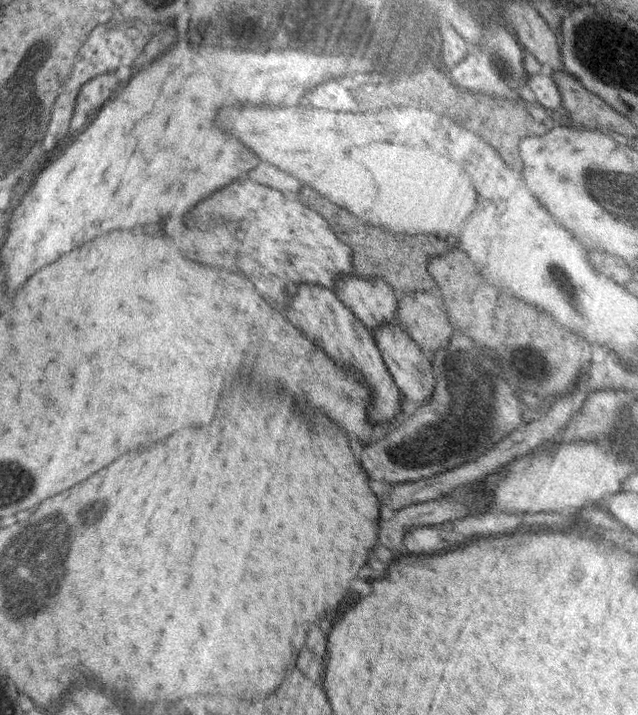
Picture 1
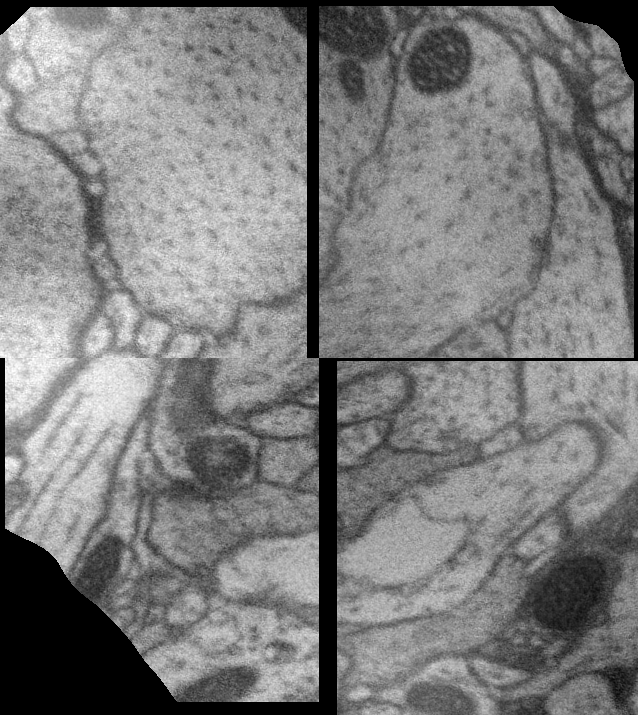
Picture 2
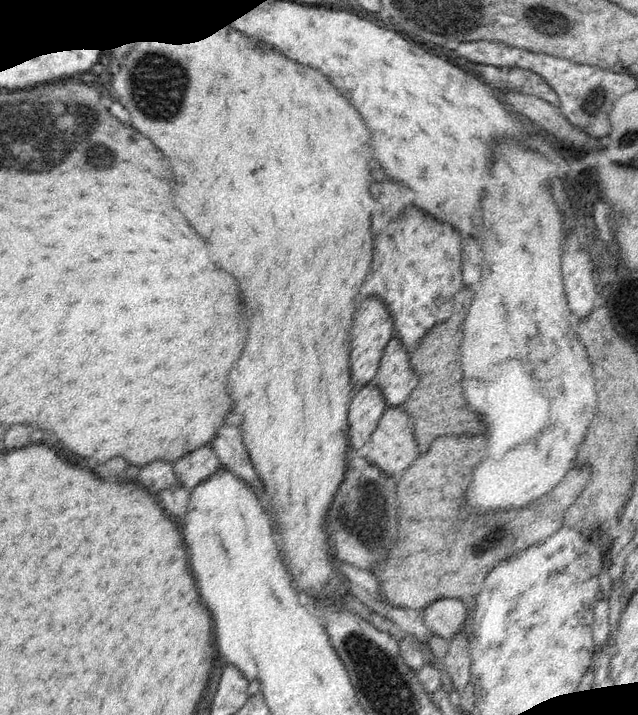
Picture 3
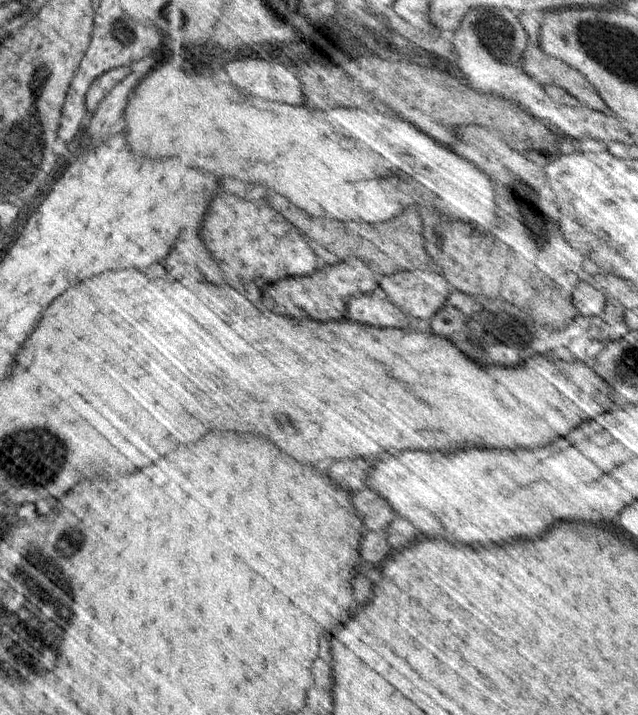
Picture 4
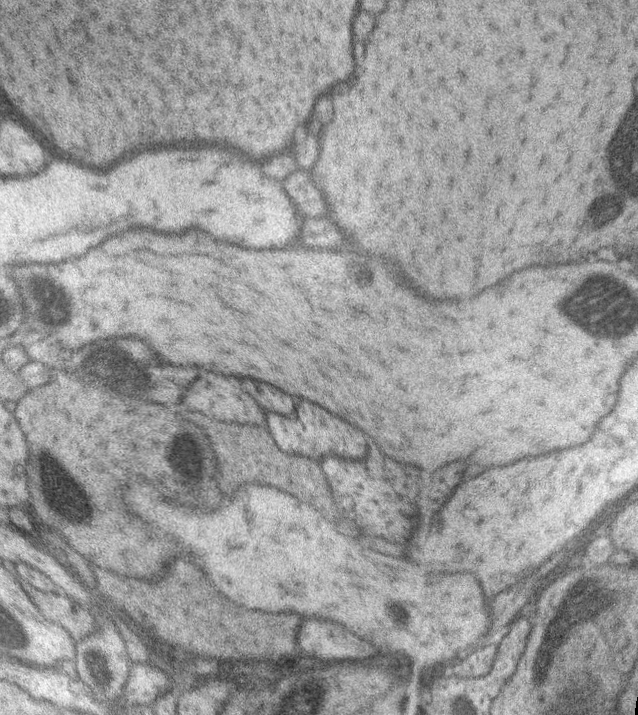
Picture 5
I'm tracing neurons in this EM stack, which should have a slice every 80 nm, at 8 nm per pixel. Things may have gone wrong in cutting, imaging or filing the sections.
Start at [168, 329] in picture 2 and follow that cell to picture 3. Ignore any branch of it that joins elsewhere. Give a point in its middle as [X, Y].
[196, 467]

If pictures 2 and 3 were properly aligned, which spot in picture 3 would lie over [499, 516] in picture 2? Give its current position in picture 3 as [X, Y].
[541, 320]

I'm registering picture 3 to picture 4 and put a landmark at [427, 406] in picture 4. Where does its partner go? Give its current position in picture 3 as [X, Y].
[293, 479]

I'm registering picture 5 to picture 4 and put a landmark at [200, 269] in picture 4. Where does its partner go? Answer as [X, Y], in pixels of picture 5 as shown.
[418, 482]

